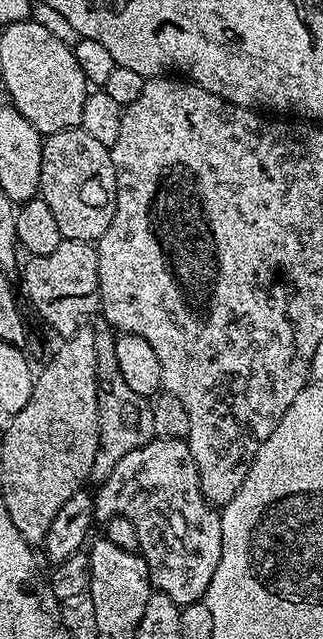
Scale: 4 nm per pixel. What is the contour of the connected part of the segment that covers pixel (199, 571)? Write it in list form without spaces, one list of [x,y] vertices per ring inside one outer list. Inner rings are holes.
[[[154,436],[153,440],[148,441],[143,447],[139,447],[135,451],[123,455],[123,459],[119,459],[119,463],[115,463],[115,467],[111,471],[109,478],[100,482],[98,489],[101,489],[99,491],[96,490],[95,493],[95,513],[98,518],[122,517],[123,519],[131,519],[131,523],[135,523],[135,531],[139,531],[139,543],[141,544],[139,552],[145,558],[145,562],[149,568],[150,586],[156,592],[167,594],[179,607],[202,600],[207,587],[211,583],[211,575],[215,575],[215,567],[219,567],[219,555],[221,554],[221,515],[214,506],[205,500],[203,491],[199,487],[199,471],[195,467],[195,459],[189,450],[188,440]]]

